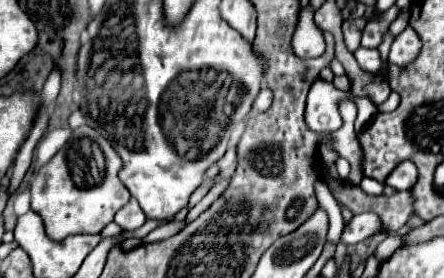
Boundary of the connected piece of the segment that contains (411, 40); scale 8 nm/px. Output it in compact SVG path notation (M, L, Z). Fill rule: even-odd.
M407 26L391 44L391 52L389 52L389 62L395 62L395 64L409 64L417 52L421 50L422 42L418 34Z

